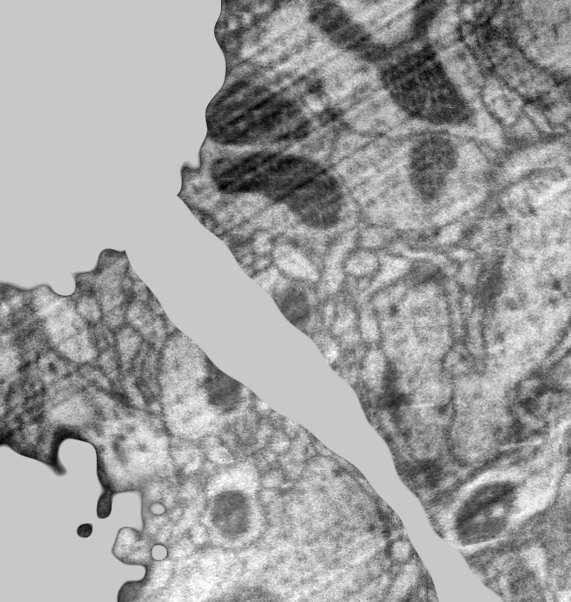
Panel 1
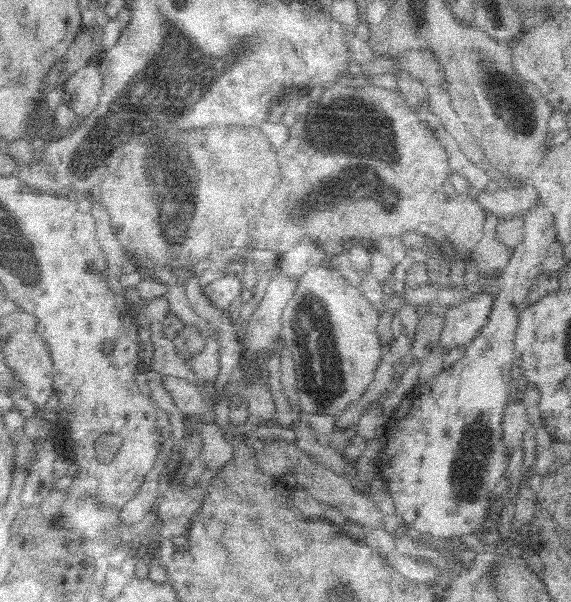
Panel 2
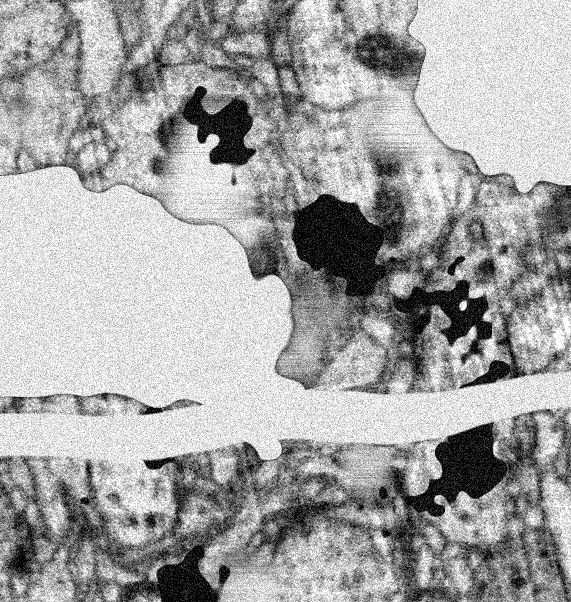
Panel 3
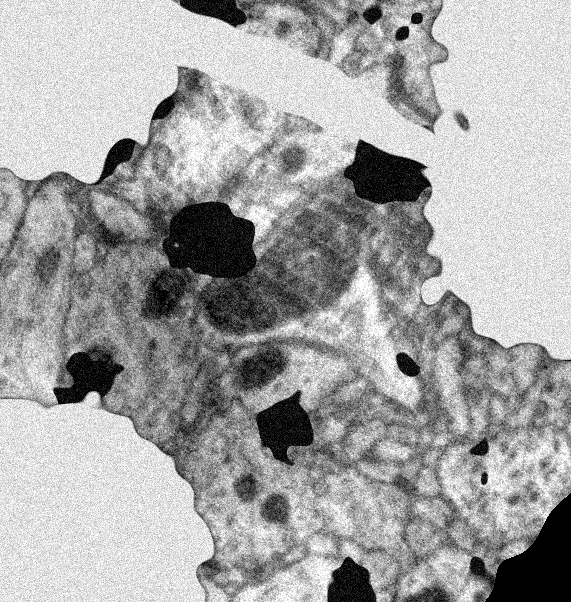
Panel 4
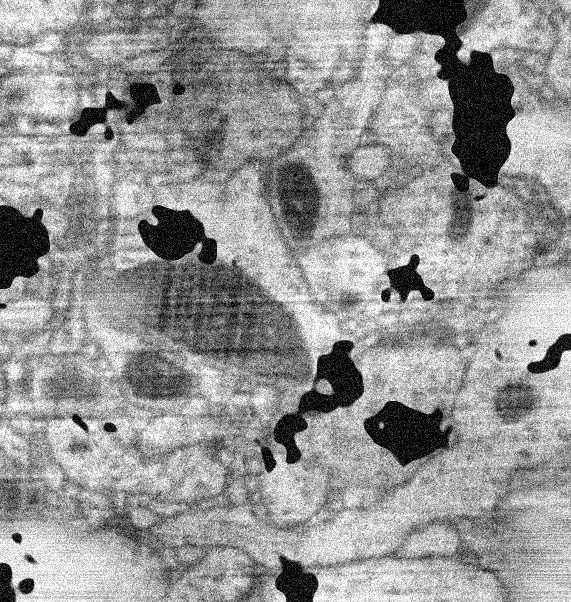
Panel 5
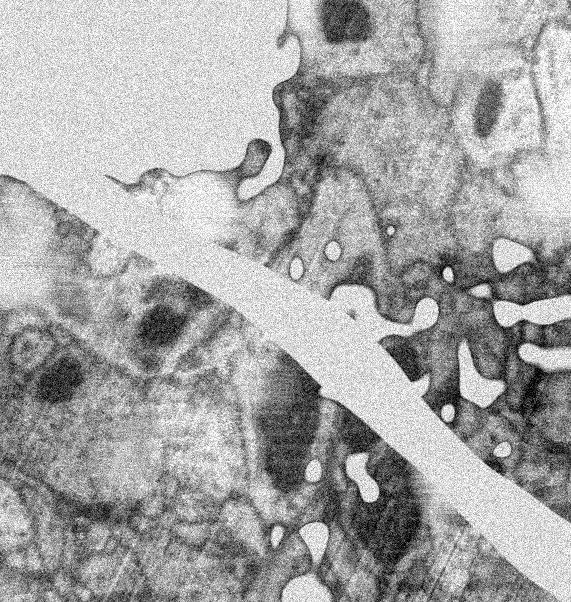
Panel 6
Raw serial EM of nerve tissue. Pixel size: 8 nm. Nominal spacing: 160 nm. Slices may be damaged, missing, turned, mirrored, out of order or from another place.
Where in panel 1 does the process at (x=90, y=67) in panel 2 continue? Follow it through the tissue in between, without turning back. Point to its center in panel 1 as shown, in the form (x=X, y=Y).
(x=505, y=102)

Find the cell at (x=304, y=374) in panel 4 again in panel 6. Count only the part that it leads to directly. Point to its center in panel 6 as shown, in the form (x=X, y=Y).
(x=262, y=202)

